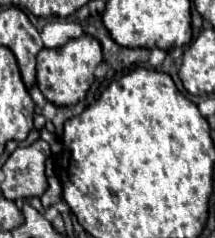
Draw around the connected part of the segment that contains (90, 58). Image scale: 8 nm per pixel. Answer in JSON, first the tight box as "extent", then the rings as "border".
{"extent":[38,35,102,107],"border":[[[90,35],[72,39],[58,49],[42,49],[38,53],[38,89],[56,107],[76,105],[86,97],[86,91],[94,83],[98,63],[102,63],[102,49],[100,43]]]}

